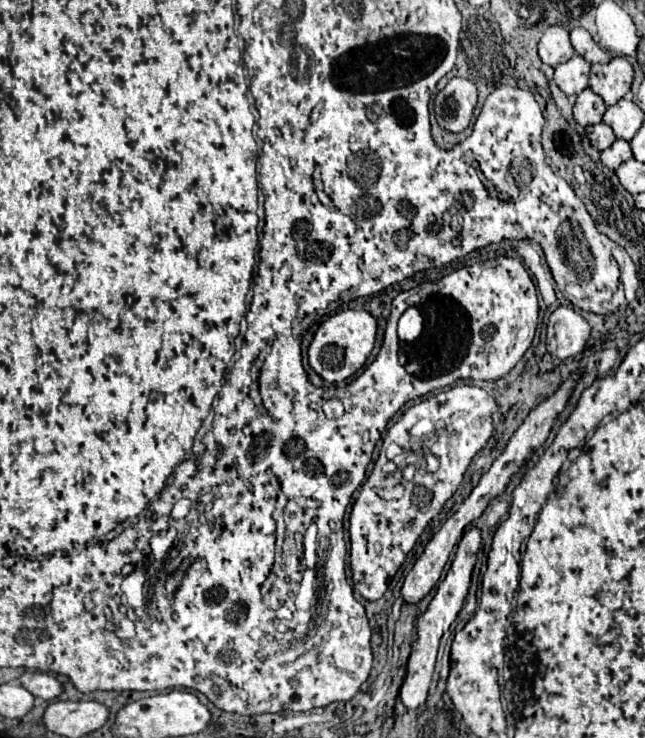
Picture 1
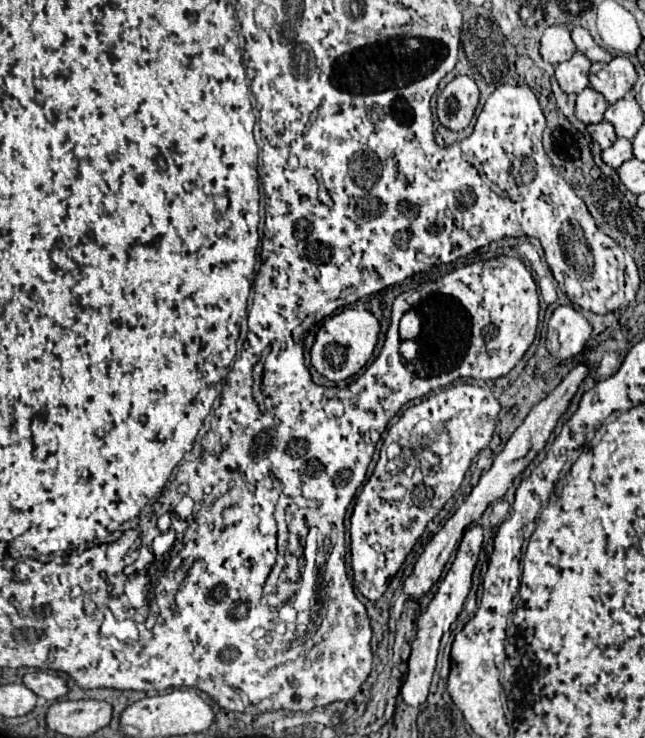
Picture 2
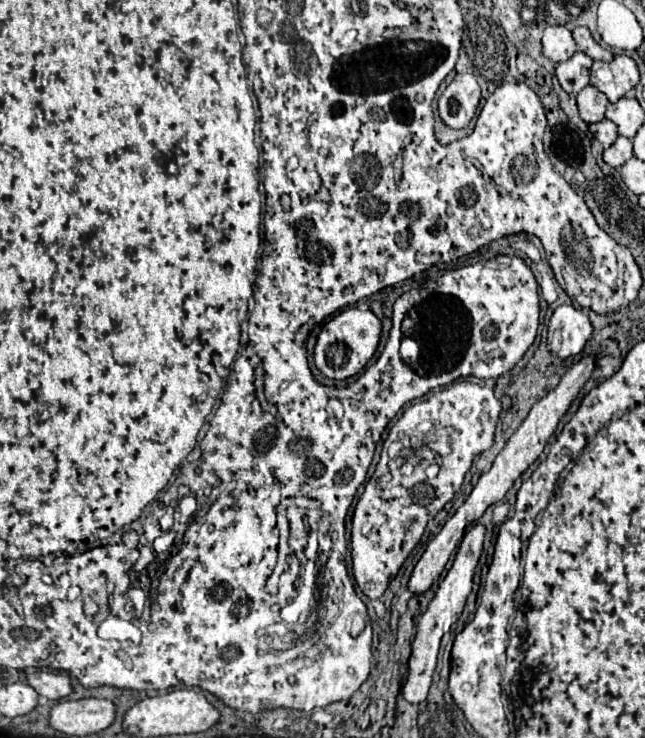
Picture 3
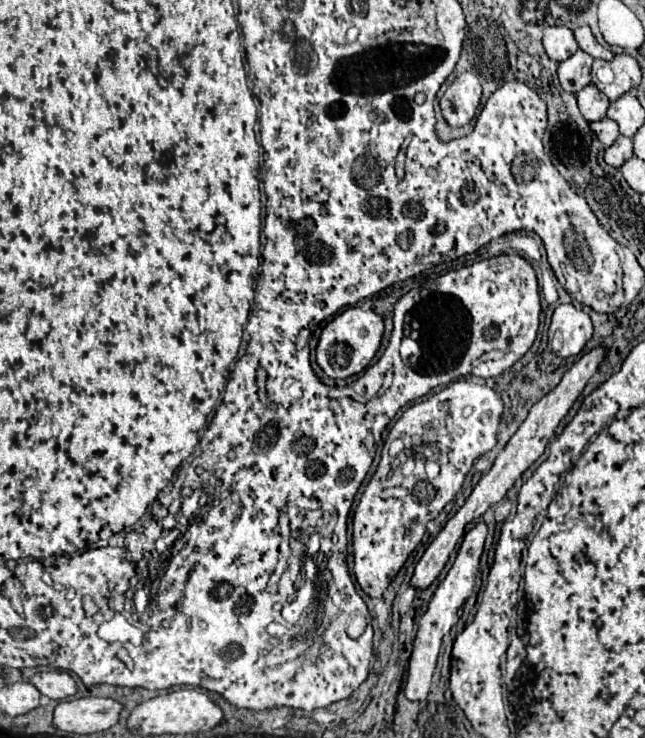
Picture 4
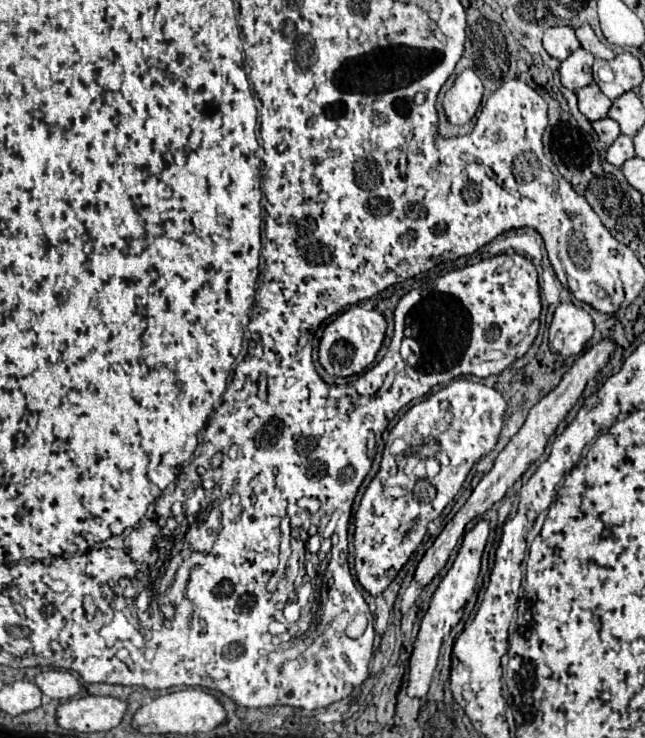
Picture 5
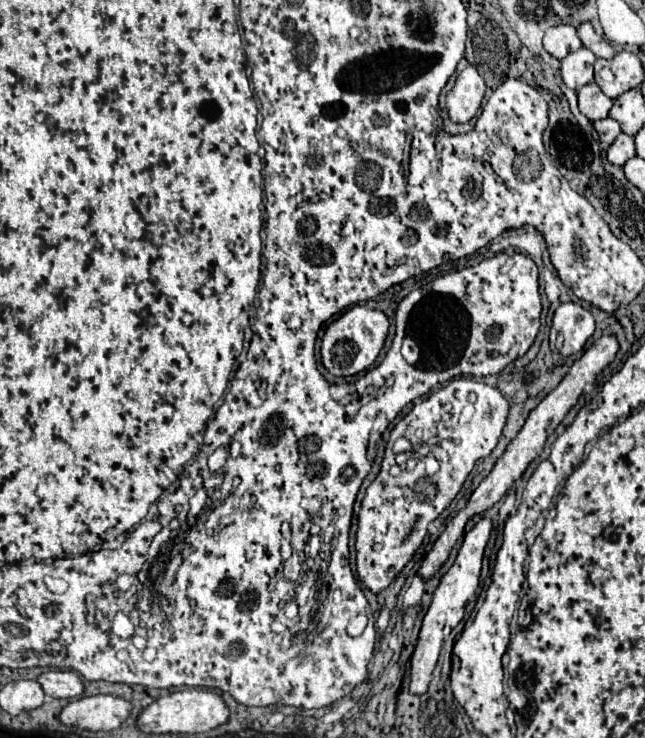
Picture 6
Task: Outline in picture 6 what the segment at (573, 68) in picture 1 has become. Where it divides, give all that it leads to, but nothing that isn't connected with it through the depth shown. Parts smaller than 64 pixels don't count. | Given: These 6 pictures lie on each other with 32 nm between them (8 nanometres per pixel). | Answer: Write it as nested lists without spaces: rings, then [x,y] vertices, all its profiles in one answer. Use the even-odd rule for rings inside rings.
[[[586,48],[570,52],[562,60],[562,66],[560,66],[562,82],[572,90],[578,90],[578,88],[594,82],[594,60],[596,60],[596,56]]]

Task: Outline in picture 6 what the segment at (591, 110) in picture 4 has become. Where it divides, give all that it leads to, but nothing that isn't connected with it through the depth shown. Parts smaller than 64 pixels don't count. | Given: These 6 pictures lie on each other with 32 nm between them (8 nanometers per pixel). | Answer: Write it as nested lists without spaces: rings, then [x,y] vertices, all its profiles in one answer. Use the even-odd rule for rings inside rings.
[[[592,82],[592,84],[584,86],[584,88],[580,88],[576,94],[578,94],[580,112],[582,112],[588,120],[596,122],[596,120],[602,120],[602,118],[608,116],[610,108],[612,108],[612,100],[600,90],[598,84]]]

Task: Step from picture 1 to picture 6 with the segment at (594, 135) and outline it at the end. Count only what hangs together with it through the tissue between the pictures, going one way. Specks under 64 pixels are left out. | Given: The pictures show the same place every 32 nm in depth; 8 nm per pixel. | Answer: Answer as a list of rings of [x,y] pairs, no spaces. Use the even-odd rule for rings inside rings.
[[[612,118],[596,120],[596,122],[594,122],[594,128],[596,128],[598,136],[600,136],[600,142],[604,142],[604,144],[608,144],[608,146],[610,146],[610,144],[616,140],[616,136],[622,132],[622,130],[620,130],[620,124],[618,124],[616,120],[612,120]]]

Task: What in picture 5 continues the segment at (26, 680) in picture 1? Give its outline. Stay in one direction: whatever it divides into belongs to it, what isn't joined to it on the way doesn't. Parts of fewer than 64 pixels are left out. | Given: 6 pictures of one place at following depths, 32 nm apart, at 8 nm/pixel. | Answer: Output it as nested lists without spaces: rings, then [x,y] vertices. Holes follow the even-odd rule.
[[[66,670],[38,672],[32,678],[32,682],[42,690],[42,694],[46,694],[54,700],[68,700],[80,692],[80,684],[78,684],[76,676],[72,676]]]

